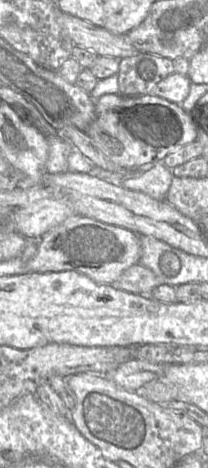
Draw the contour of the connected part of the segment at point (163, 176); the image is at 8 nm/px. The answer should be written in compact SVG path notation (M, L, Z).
M157 161L154 167L145 172L133 173L118 182L126 189L142 192L156 200L162 200L166 197L172 179L171 169Z

